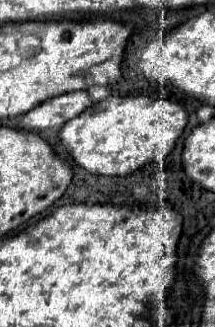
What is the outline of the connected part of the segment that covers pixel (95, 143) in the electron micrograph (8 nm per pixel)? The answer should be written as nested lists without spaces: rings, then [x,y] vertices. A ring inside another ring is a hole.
[[[107,97],[101,103],[93,103],[81,115],[67,121],[59,129],[59,141],[71,159],[87,169],[89,173],[99,175],[127,175],[139,167],[143,167],[151,159],[161,159],[171,153],[177,137],[181,135],[183,127],[187,125],[187,111],[171,101],[171,99],[151,99],[151,97]]]

